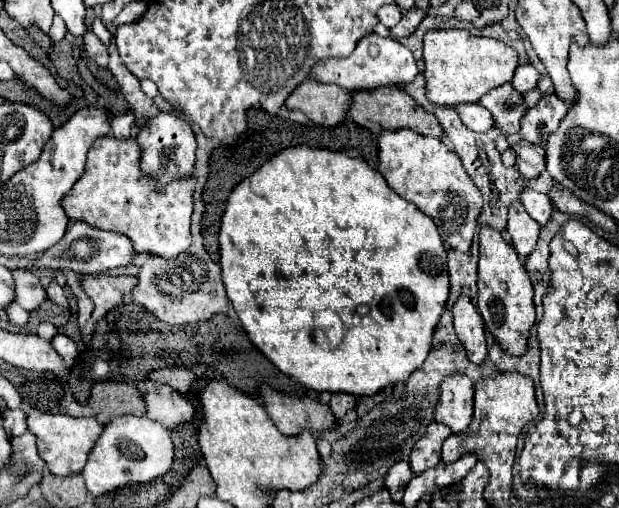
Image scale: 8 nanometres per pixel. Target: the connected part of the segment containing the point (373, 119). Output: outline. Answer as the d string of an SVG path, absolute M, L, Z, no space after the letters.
M392 86L392 88L380 88L376 92L354 92L354 106L352 106L352 112L348 112L348 116L368 128L370 132L374 134L380 134L384 130L402 130L402 128L410 128L422 136L432 136L432 138L442 138L444 136L444 130L442 126L438 124L436 116L432 116L430 112L426 112L422 106L418 106L404 90L400 90L398 86Z

